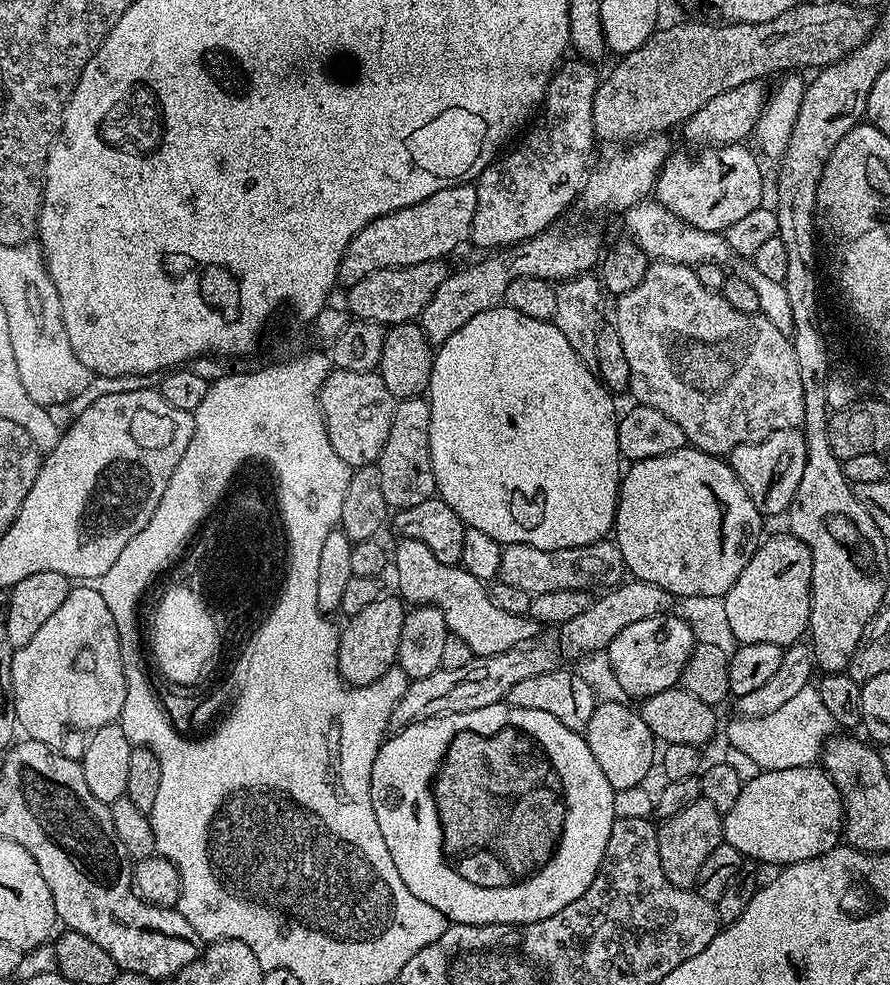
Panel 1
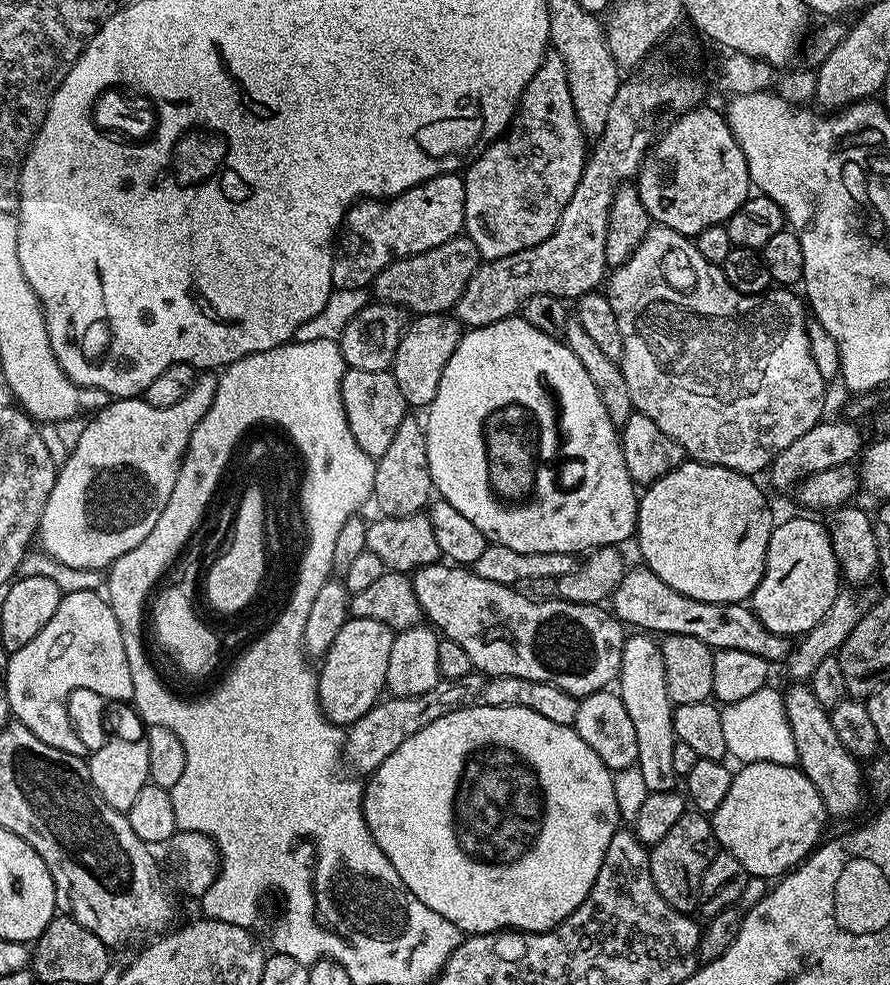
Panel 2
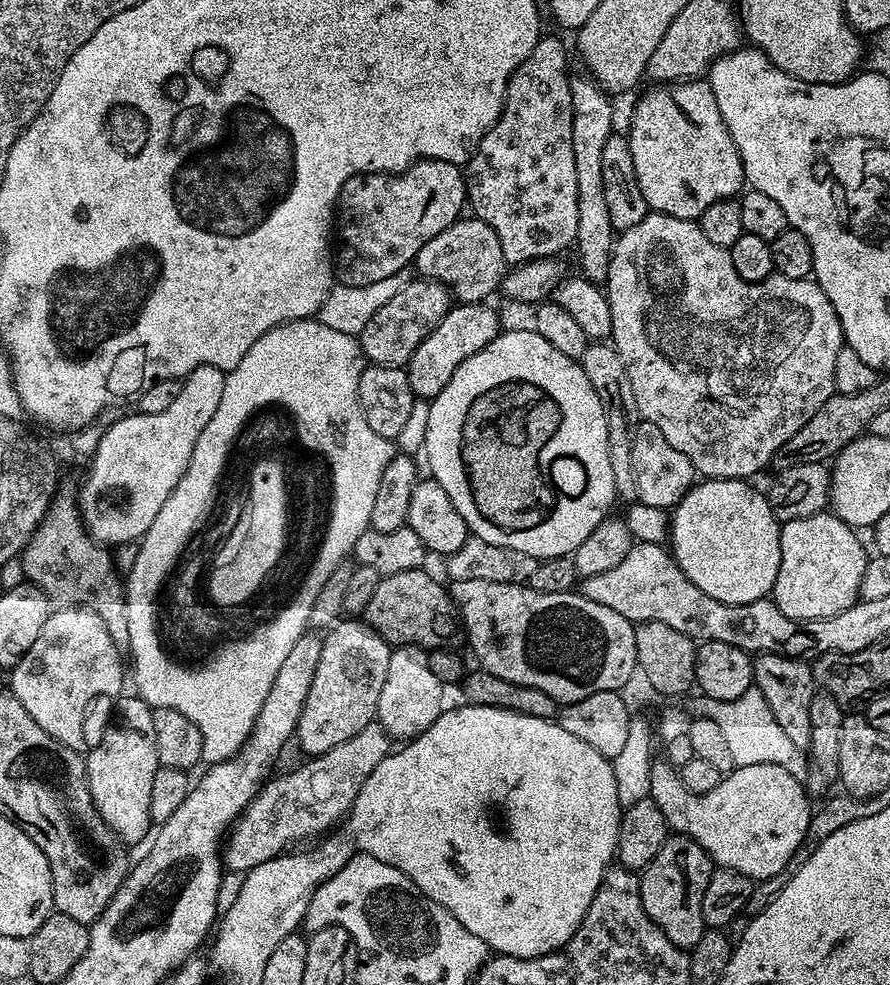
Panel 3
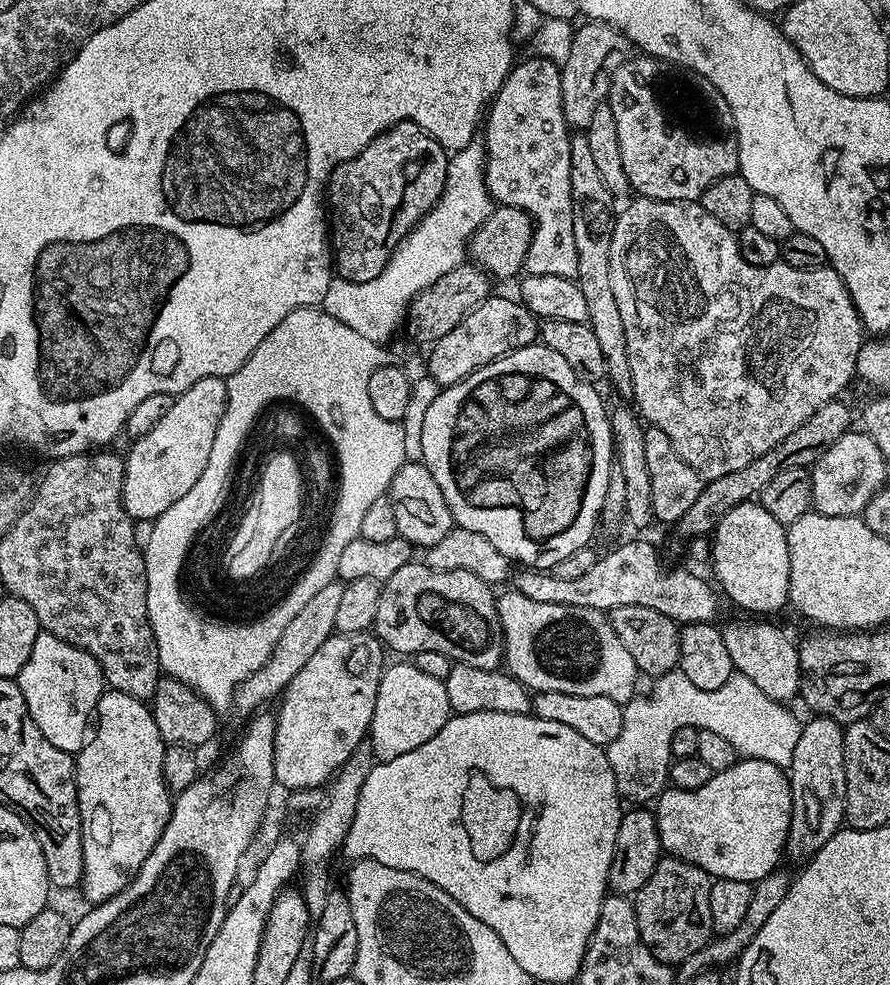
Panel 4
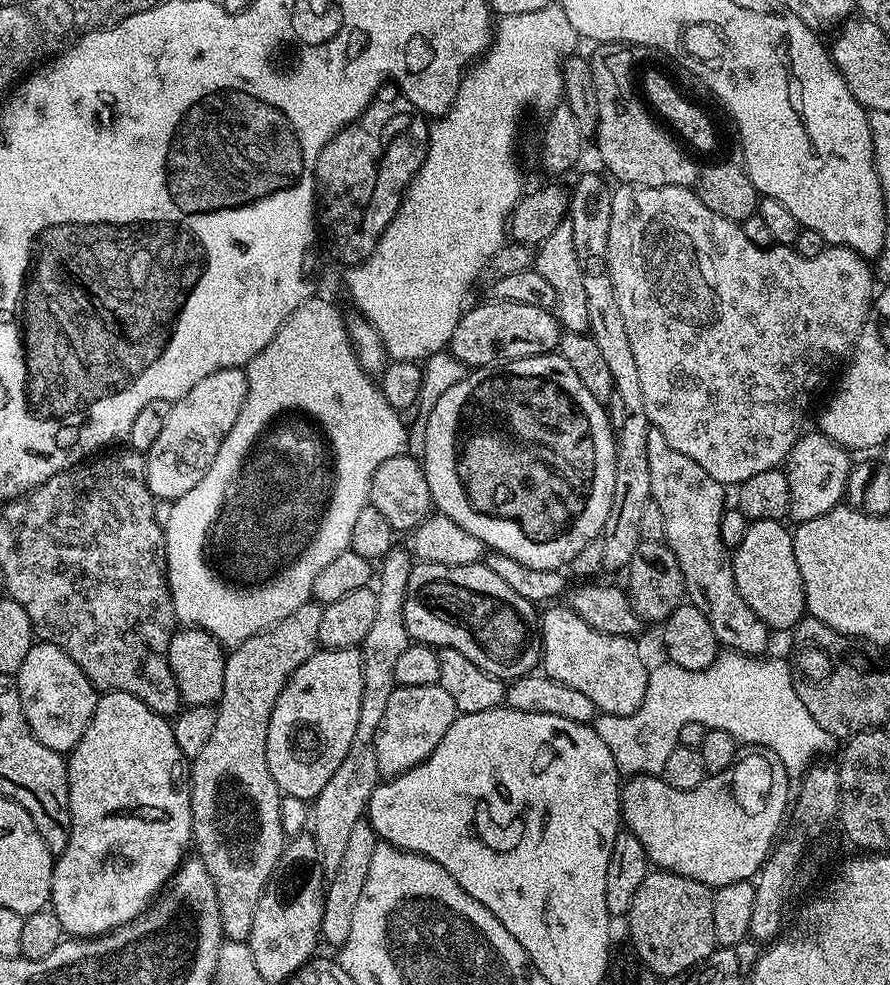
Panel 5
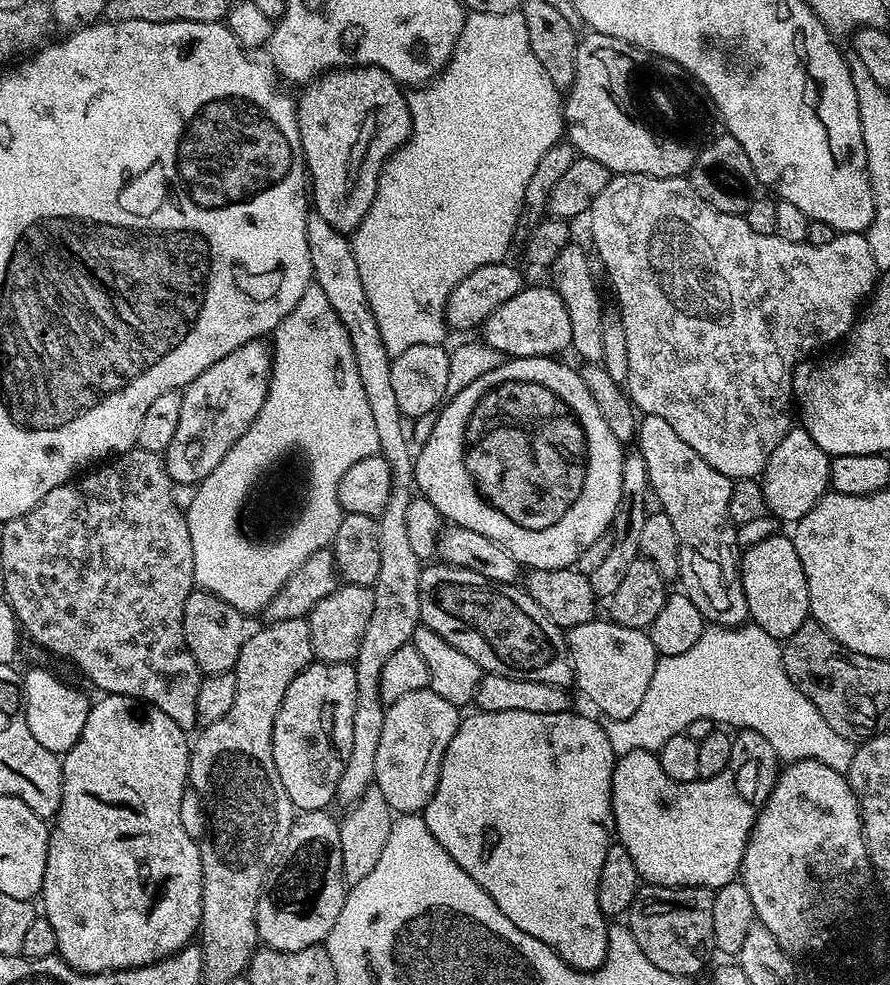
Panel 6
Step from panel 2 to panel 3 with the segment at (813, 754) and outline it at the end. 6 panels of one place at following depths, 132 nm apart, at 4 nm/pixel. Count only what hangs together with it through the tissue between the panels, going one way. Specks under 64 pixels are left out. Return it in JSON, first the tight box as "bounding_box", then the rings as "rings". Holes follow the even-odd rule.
{"bounding_box":[752,652,814,750],"rings":[[[761,652],[753,659],[752,678],[754,686],[762,690],[774,722],[785,732],[786,738],[798,750],[810,746],[810,702],[814,695],[812,664],[807,659],[795,656],[781,656],[778,652]]]}

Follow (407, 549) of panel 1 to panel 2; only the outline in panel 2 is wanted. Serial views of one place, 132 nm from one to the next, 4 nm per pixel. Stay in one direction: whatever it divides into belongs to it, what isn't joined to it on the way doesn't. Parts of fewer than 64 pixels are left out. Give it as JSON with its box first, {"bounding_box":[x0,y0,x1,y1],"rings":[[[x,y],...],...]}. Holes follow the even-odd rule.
{"bounding_box":[410,562,626,698],"rings":[[[448,562],[426,564],[411,573],[410,579],[427,623],[442,634],[443,639],[458,642],[458,646],[470,654],[473,669],[483,672],[485,677],[513,676],[530,678],[530,682],[550,682],[550,686],[558,686],[577,698],[605,691],[611,685],[608,683],[619,677],[626,628],[607,607],[575,604],[559,598],[530,602],[530,598],[522,598],[515,587],[486,582],[486,578],[478,578],[474,570]]]}

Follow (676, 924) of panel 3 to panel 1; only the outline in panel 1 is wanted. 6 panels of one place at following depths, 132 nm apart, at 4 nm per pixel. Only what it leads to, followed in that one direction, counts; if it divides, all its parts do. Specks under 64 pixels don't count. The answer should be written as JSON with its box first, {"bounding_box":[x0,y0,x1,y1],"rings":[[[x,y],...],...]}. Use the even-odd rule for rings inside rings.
{"bounding_box":[658,798,723,889],"rings":[[[703,798],[690,802],[686,810],[678,810],[678,814],[663,821],[658,828],[658,854],[662,858],[662,870],[668,881],[679,888],[695,889],[702,862],[710,858],[710,854],[722,843],[723,838],[722,813],[714,806],[714,802]]]}

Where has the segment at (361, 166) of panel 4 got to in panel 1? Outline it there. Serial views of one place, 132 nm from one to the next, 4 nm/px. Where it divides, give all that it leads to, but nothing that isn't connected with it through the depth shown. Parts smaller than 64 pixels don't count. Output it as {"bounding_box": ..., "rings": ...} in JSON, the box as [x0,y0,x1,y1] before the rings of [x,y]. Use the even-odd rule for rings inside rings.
{"bounding_box":[339,183,478,286],"rings":[[[475,183],[455,184],[453,188],[438,190],[414,206],[394,210],[382,218],[374,218],[346,246],[340,263],[339,283],[350,286],[362,282],[370,274],[387,268],[414,266],[427,260],[444,260],[459,244],[468,244],[474,226],[474,212],[478,210]]]}

